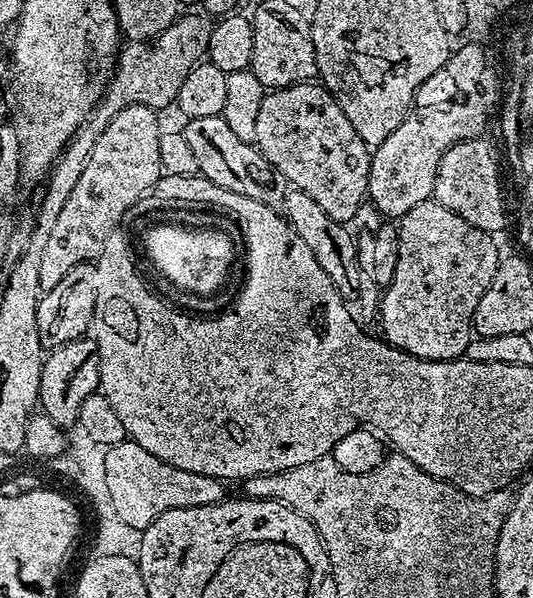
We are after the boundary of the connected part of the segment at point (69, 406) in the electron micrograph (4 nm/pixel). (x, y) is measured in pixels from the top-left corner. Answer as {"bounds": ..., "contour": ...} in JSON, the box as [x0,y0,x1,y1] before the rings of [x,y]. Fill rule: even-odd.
{"bounds":[38,337,100,429],"contour":[[[83,337],[66,347],[55,347],[43,358],[38,401],[41,414],[63,429],[73,428],[80,417],[80,405],[100,387],[100,357],[98,343]]]}

